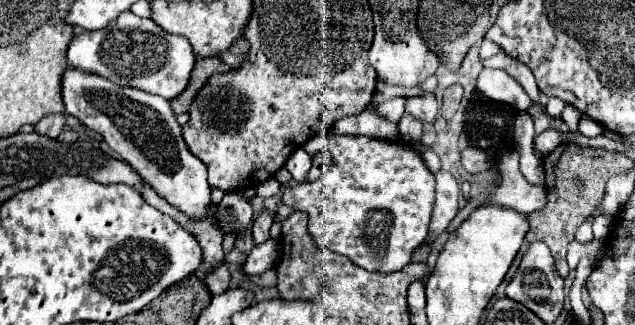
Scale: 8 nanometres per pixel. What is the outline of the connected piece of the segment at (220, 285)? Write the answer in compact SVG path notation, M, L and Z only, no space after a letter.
M222 262L220 266L216 266L216 268L212 268L210 272L206 272L204 284L208 286L208 290L210 290L212 296L218 296L218 294L222 294L224 290L228 290L228 284L230 284L230 270L228 270L226 262Z

